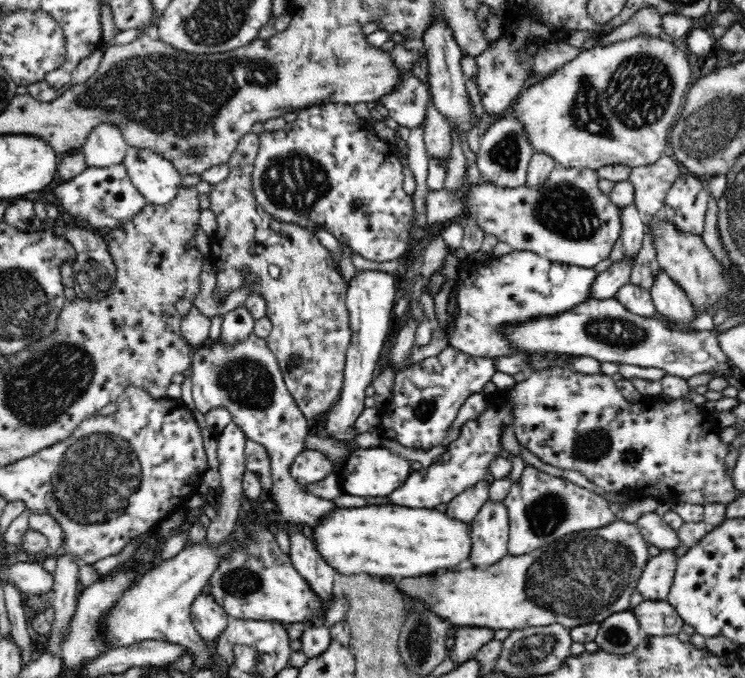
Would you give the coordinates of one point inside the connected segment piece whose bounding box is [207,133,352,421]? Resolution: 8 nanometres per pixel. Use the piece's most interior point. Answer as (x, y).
(304, 291)

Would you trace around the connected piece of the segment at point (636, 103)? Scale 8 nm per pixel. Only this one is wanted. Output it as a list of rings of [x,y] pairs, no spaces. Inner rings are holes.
[[[640,35],[608,43],[607,45],[594,45],[590,49],[580,51],[570,62],[564,64],[557,69],[552,75],[538,81],[536,85],[532,85],[525,92],[520,94],[520,97],[508,108],[509,112],[518,118],[525,127],[528,141],[532,143],[535,152],[548,154],[554,158],[557,166],[566,168],[588,168],[595,172],[602,166],[624,166],[626,168],[635,168],[638,166],[650,166],[662,158],[664,155],[665,145],[669,143],[668,134],[674,122],[680,121],[685,101],[687,100],[688,90],[692,86],[692,69],[690,62],[686,58],[686,50],[681,45],[670,43],[658,37],[650,36],[644,38]]]

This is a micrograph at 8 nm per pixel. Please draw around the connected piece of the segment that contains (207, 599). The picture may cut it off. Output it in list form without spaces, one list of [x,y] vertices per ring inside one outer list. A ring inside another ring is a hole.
[[[200,594],[191,605],[191,622],[206,641],[217,641],[228,626],[229,615],[211,594]]]

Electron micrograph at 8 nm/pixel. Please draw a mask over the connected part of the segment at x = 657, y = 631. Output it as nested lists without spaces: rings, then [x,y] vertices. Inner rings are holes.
[[[666,599],[644,600],[630,611],[636,616],[643,636],[677,636],[685,624]]]

